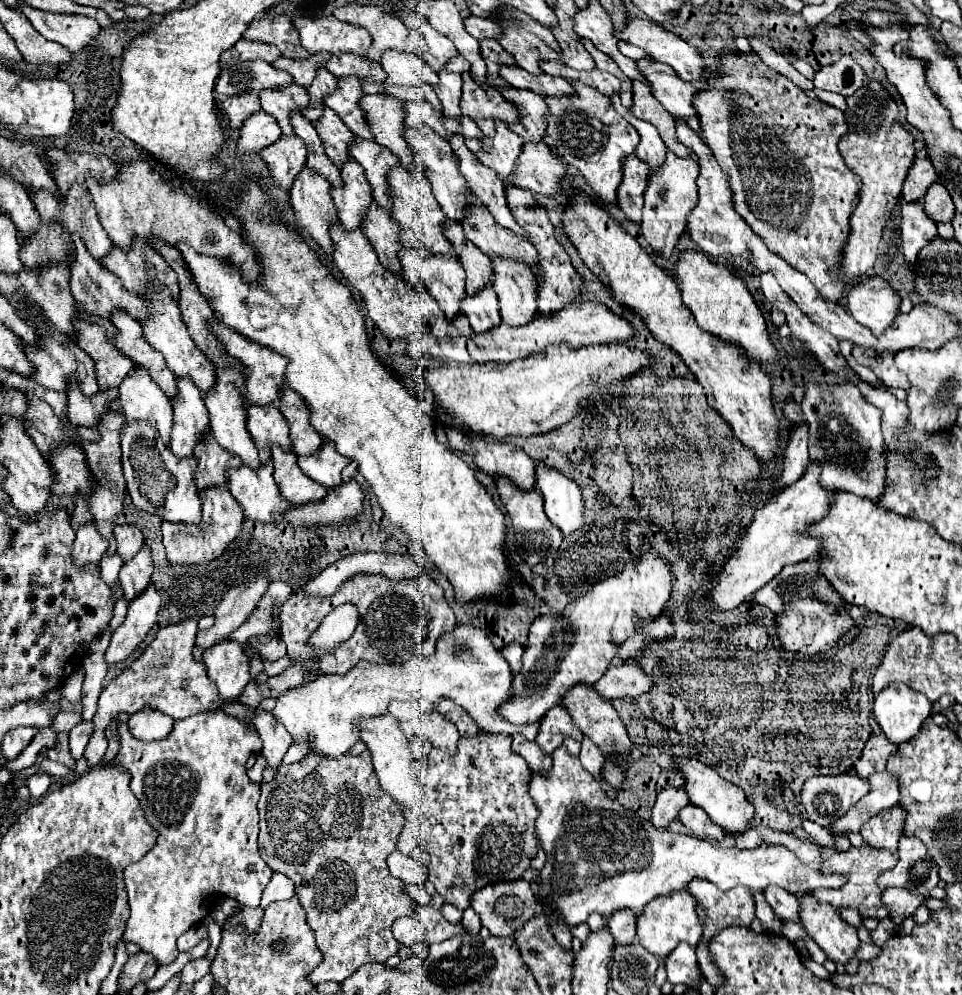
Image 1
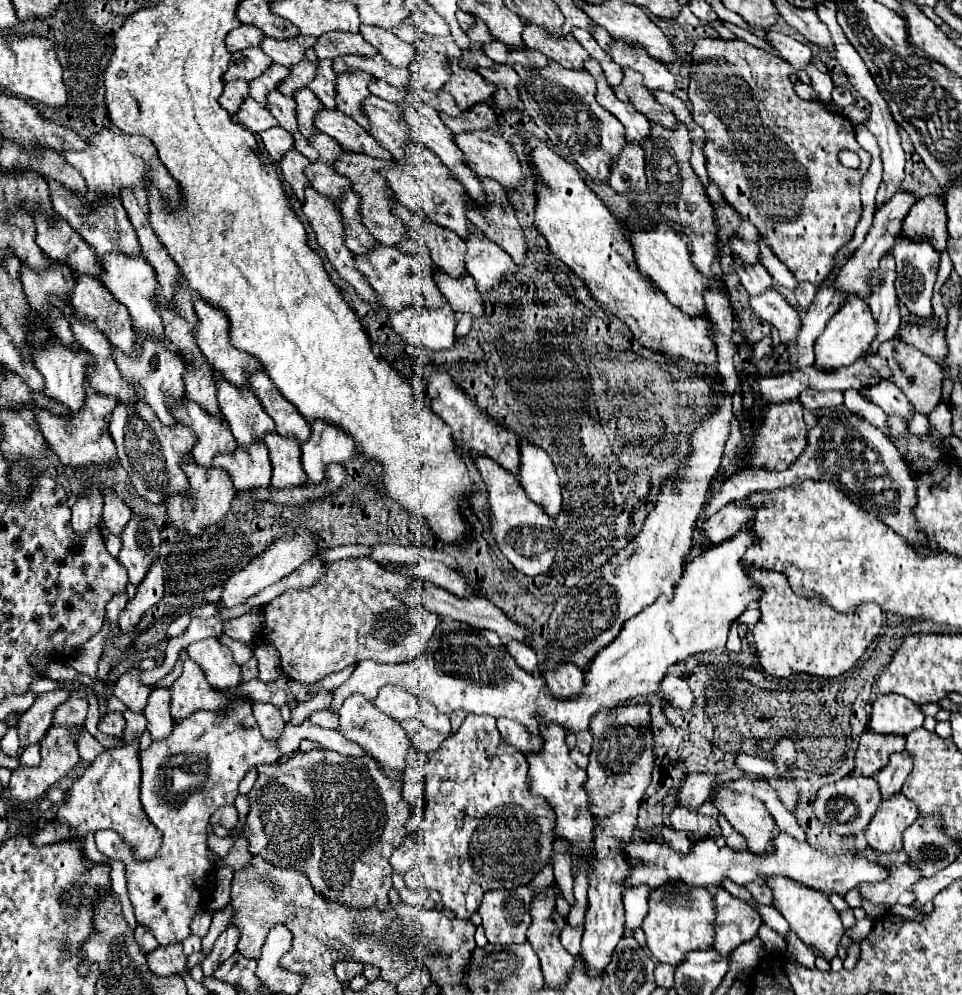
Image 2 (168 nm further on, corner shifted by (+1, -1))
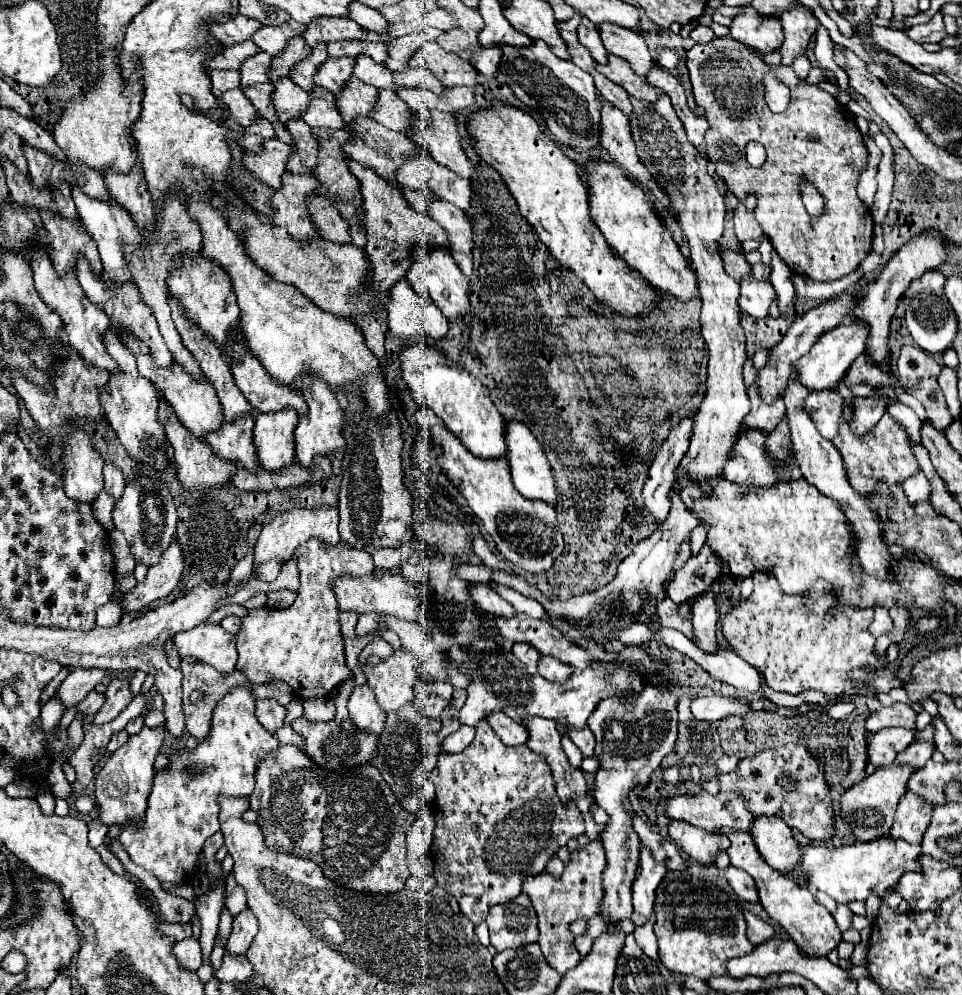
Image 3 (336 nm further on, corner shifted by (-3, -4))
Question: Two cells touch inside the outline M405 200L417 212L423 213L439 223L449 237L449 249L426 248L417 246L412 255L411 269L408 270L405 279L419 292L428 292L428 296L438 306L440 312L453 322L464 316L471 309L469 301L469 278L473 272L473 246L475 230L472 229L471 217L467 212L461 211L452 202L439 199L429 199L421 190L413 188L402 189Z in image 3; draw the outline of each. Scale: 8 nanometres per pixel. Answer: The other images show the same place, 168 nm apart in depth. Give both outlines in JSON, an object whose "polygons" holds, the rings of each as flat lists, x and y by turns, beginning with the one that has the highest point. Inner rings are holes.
{"polygons":[[[402,189,405,200,417,212,423,213,439,223,449,237,449,253,456,260,458,267,469,278,473,272,473,246,475,230,472,229,471,217,461,211,452,202,429,199,421,190]],[[424,245,417,246,412,255,411,269,408,270,405,279,419,292,428,292,428,296,438,306,440,312,453,322,464,316,471,309,469,301,470,280,461,272,456,260,453,260,449,249,426,248]]]}

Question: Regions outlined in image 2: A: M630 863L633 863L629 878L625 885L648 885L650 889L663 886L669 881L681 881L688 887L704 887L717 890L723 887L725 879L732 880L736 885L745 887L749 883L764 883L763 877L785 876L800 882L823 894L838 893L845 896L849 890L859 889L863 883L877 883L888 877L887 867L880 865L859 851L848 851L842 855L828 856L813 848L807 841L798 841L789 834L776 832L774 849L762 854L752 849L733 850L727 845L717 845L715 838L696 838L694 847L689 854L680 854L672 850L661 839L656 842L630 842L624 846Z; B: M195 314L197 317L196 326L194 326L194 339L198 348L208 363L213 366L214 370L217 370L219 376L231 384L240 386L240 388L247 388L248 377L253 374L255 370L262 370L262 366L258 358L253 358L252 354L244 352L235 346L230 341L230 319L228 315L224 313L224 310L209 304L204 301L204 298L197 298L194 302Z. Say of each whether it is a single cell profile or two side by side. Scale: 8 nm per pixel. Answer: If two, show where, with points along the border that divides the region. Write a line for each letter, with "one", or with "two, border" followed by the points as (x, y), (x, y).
A: one
B: one

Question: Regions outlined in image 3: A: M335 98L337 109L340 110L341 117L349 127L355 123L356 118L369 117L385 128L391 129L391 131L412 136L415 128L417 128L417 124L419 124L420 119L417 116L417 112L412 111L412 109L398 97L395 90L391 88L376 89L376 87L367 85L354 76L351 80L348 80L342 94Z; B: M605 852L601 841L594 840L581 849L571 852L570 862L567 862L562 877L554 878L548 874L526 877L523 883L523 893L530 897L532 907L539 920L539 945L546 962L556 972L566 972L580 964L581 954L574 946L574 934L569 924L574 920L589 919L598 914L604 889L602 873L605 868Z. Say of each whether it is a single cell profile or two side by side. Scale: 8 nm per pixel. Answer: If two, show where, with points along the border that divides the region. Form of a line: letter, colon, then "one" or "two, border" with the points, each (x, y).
A: two, border (379, 89), (375, 105), (370, 113), (371, 117)
B: one

